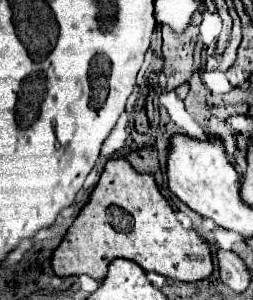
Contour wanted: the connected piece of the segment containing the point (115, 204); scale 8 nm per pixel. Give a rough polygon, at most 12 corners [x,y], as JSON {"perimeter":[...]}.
{"perimeter":[[111,158],[55,248],[57,276],[103,280],[125,252],[203,280],[207,242],[153,176]]}

